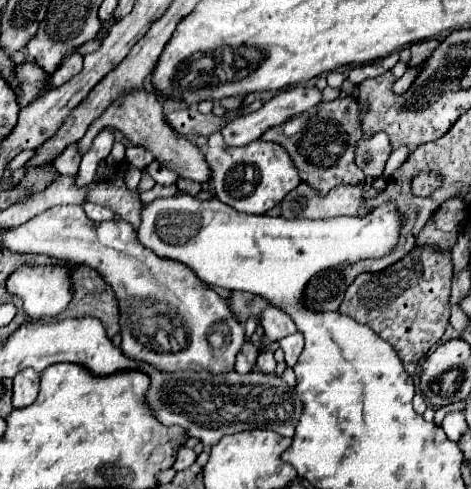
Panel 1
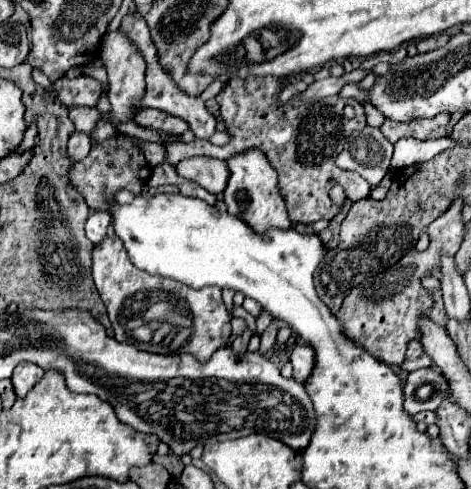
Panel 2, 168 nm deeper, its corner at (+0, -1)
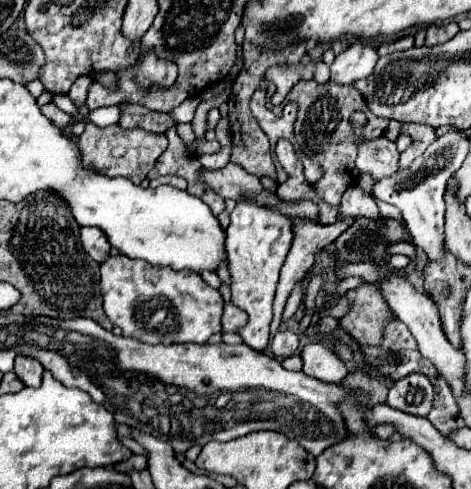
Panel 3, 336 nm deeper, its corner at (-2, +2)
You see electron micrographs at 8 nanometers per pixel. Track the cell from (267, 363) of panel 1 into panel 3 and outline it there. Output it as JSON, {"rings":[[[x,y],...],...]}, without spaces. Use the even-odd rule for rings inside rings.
{"rings":[[[293,218],[293,246],[287,254],[287,260],[281,268],[281,278],[279,278],[279,286],[277,286],[277,294],[275,294],[273,302],[273,322],[271,322],[271,336],[274,336],[281,326],[281,314],[283,314],[283,308],[285,308],[285,302],[293,290],[293,286],[305,278],[307,270],[313,266],[315,262],[315,254],[325,248],[327,244],[335,242],[335,238],[345,232],[345,228],[353,222],[353,218],[349,220],[341,220],[341,222],[335,222],[335,224],[329,224],[329,226],[323,226],[323,224],[317,224],[317,222],[311,222],[311,220],[299,220],[299,218]]]}

